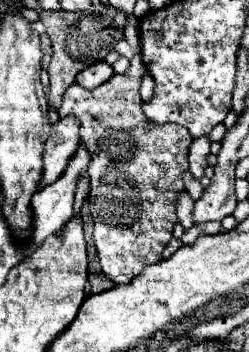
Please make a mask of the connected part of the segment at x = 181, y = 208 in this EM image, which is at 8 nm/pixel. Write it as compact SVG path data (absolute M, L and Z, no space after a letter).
M188 192L180 194L178 204L176 204L176 212L178 212L178 220L180 220L180 224L182 224L184 230L192 228L192 224L194 224L194 222L192 222L192 216L190 216L192 206L194 206L194 200L188 196Z

